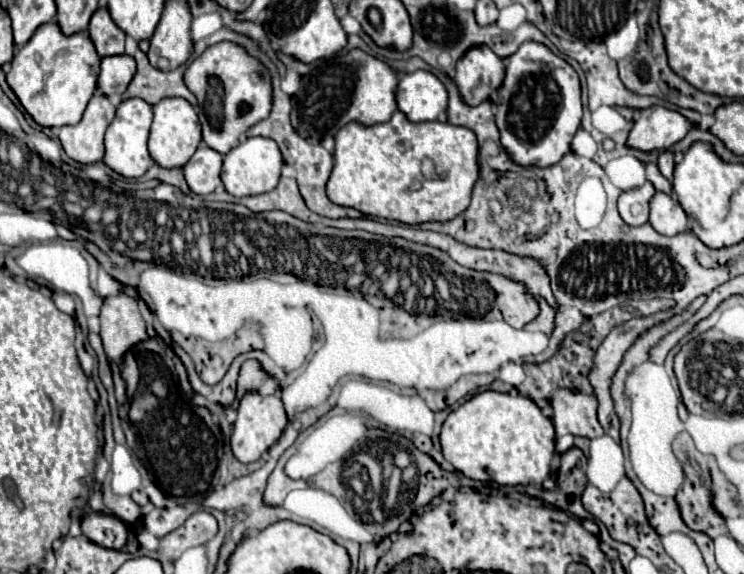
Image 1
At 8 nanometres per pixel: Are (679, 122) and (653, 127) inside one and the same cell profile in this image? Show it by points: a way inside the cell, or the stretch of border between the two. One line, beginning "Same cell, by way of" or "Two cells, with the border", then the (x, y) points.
Same cell, by way of (666, 126)

